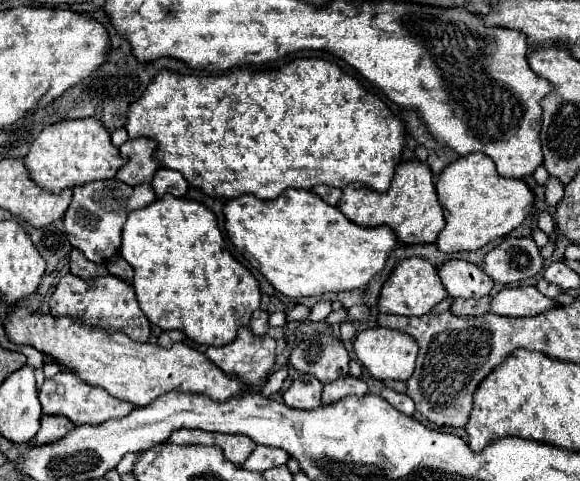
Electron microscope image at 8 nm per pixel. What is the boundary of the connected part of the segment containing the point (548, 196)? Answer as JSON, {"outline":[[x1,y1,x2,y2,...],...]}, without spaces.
{"outline":[[549,177,549,181,545,183,545,203,549,207,557,207,561,199,563,199,563,185,557,179]]}

